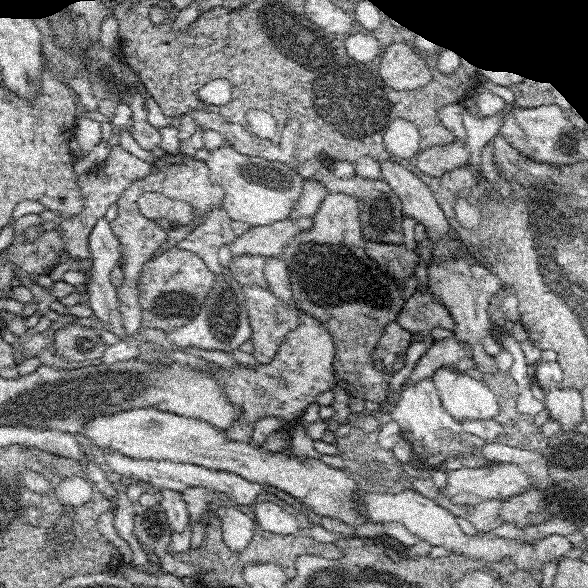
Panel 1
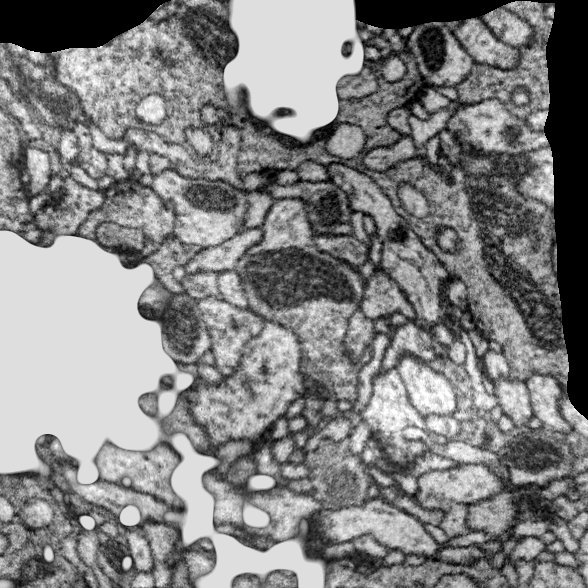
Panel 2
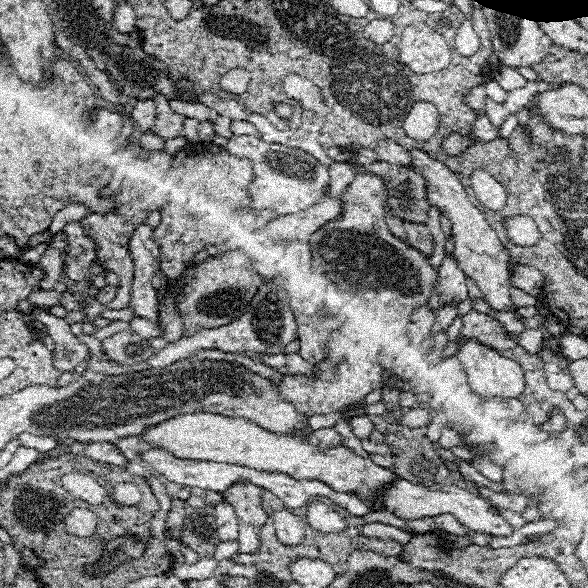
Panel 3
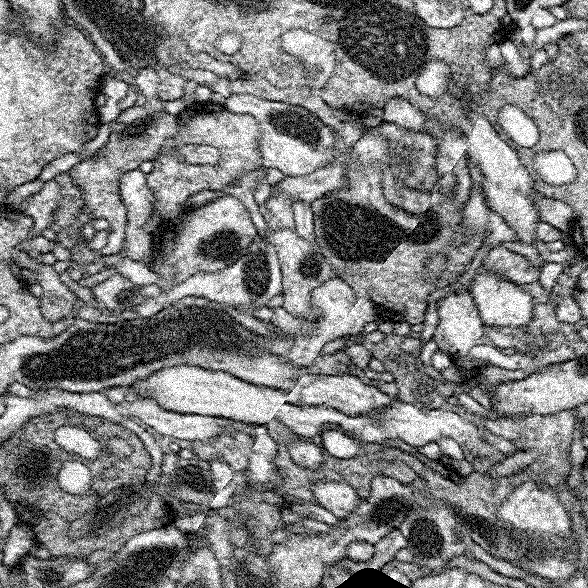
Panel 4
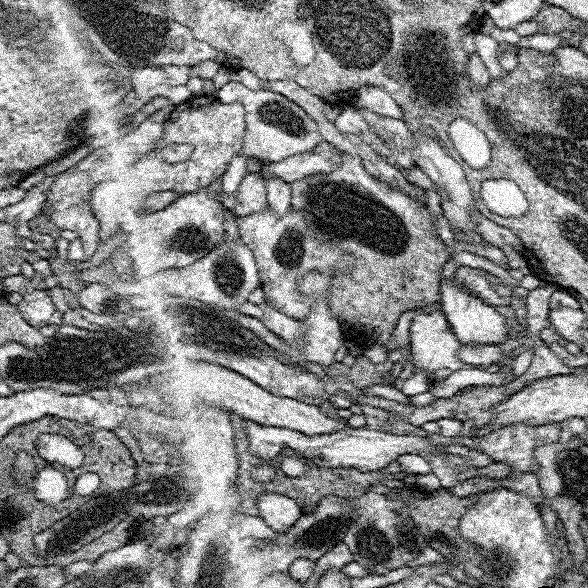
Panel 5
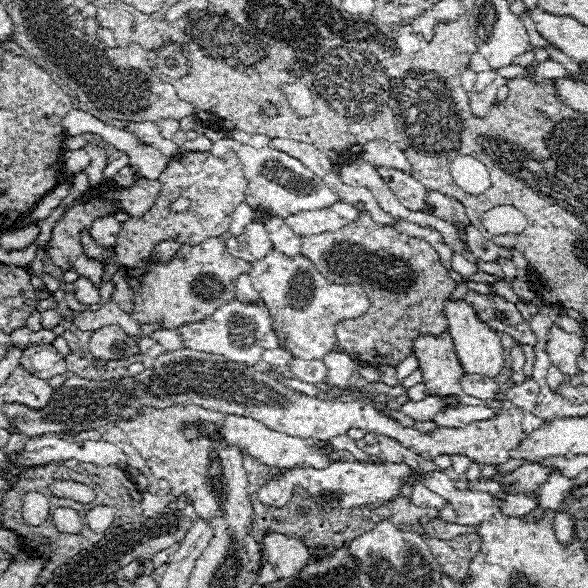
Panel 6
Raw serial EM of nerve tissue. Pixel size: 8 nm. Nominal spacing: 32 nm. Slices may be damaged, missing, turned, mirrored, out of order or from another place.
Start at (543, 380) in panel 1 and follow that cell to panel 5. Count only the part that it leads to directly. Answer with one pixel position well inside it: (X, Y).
(562, 300)

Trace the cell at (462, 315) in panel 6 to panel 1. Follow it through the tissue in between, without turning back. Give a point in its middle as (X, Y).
(466, 400)

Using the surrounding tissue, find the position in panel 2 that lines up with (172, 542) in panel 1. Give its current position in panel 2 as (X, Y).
(137, 577)

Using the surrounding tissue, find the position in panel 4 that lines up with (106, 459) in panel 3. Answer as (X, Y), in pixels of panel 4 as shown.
(97, 411)

